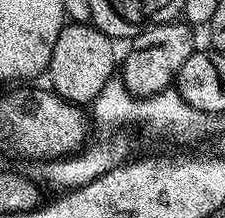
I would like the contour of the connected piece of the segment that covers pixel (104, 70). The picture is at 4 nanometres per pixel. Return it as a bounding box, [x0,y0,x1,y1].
[50,22,117,105]

